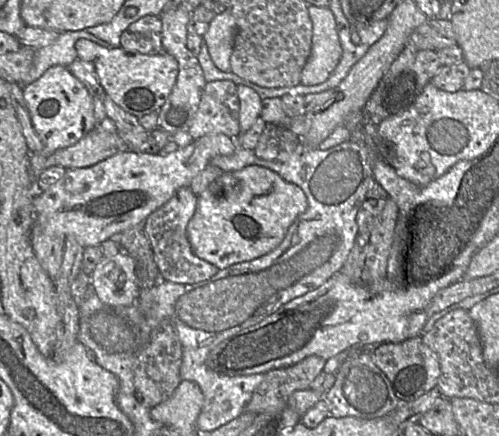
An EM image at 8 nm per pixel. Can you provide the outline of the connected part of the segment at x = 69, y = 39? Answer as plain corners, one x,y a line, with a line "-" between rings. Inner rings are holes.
85,30
60,33
51,45
35,50
33,65
26,79
26,84
38,80
52,66
68,67
77,58
75,44
79,39
87,39
103,47
111,47
106,41

